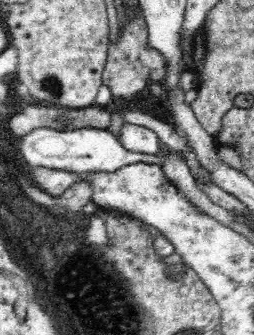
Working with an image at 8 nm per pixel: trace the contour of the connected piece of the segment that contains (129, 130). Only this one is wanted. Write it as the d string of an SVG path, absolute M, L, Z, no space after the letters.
M125 123L120 135L115 137L127 151L146 155L155 154L161 160L164 157L160 155L162 151L159 146L160 138L153 129Z

